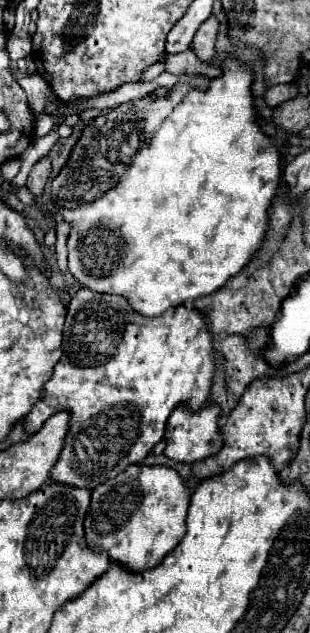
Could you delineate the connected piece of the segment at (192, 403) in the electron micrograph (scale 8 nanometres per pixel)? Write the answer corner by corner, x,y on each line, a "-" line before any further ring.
79,289
67,309
63,329
63,357
55,365
53,377
45,383
41,399
25,415
23,425
27,433
37,433
41,425
59,411
69,411
69,431
65,445
59,453
59,461
49,473
51,483
95,489
99,483
107,483
133,463
141,463
155,443
163,439
165,423
171,411
185,405
191,411
201,409
209,397
211,379
215,373
211,335
203,321
203,315
191,307
175,307
159,317
143,317
131,309
131,305
117,295
95,293
91,289

